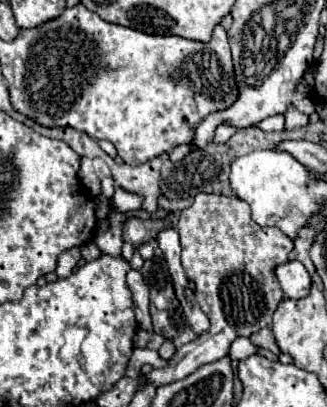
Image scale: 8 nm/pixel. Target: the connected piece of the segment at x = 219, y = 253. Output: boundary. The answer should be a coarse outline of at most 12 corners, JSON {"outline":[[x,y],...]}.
{"outline":[[197,195],[177,231],[211,327],[157,387],[271,325],[293,241],[237,197]]}

